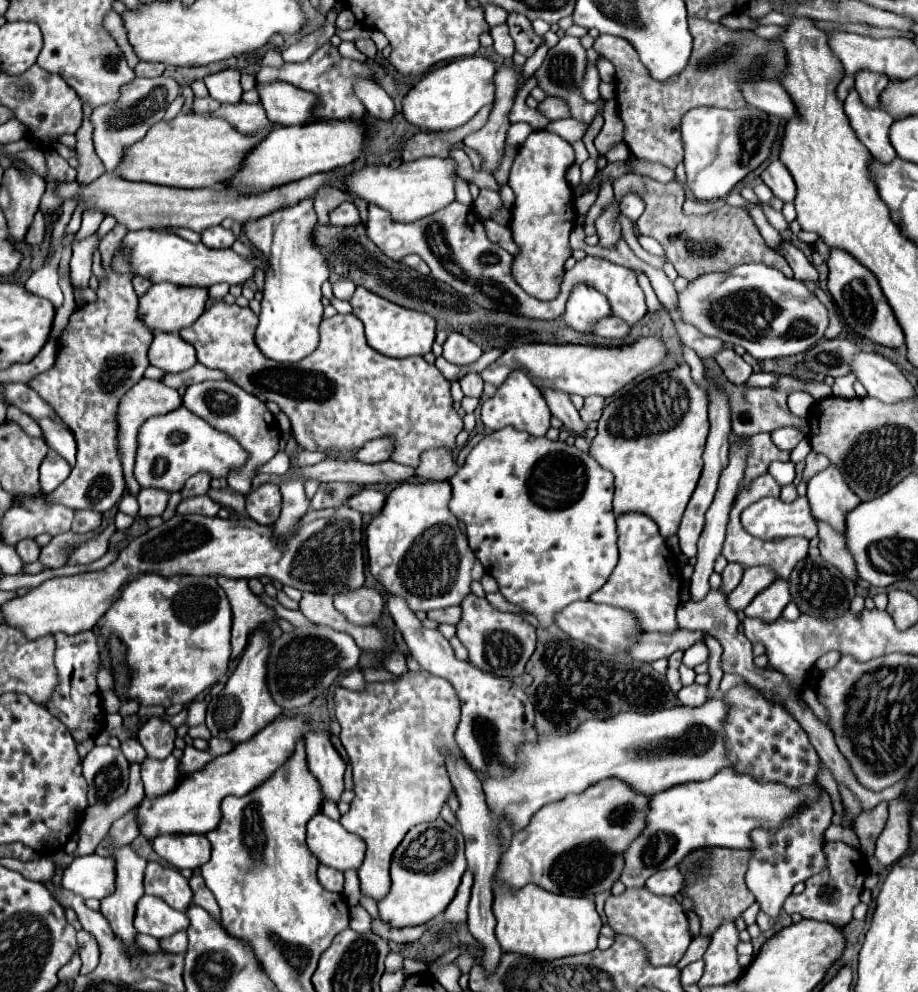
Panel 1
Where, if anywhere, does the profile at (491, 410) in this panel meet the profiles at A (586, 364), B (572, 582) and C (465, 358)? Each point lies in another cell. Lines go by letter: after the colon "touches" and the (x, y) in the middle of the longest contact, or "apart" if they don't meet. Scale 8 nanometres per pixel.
A: touches (527, 374)
B: touches (517, 430)
C: apart

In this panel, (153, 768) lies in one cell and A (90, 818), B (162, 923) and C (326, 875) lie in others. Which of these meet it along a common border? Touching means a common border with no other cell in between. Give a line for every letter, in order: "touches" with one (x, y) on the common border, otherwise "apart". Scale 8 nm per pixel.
A: touches (142, 780)
B: apart
C: apart

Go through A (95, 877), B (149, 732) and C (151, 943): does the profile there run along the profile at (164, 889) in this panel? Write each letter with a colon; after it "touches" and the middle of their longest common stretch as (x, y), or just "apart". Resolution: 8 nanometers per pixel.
A: apart
B: apart
C: apart

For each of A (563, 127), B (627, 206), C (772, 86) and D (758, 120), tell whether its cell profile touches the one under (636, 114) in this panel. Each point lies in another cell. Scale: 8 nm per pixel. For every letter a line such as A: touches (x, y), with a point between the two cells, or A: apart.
A: apart
B: apart
C: touches (753, 79)
D: touches (700, 106)

